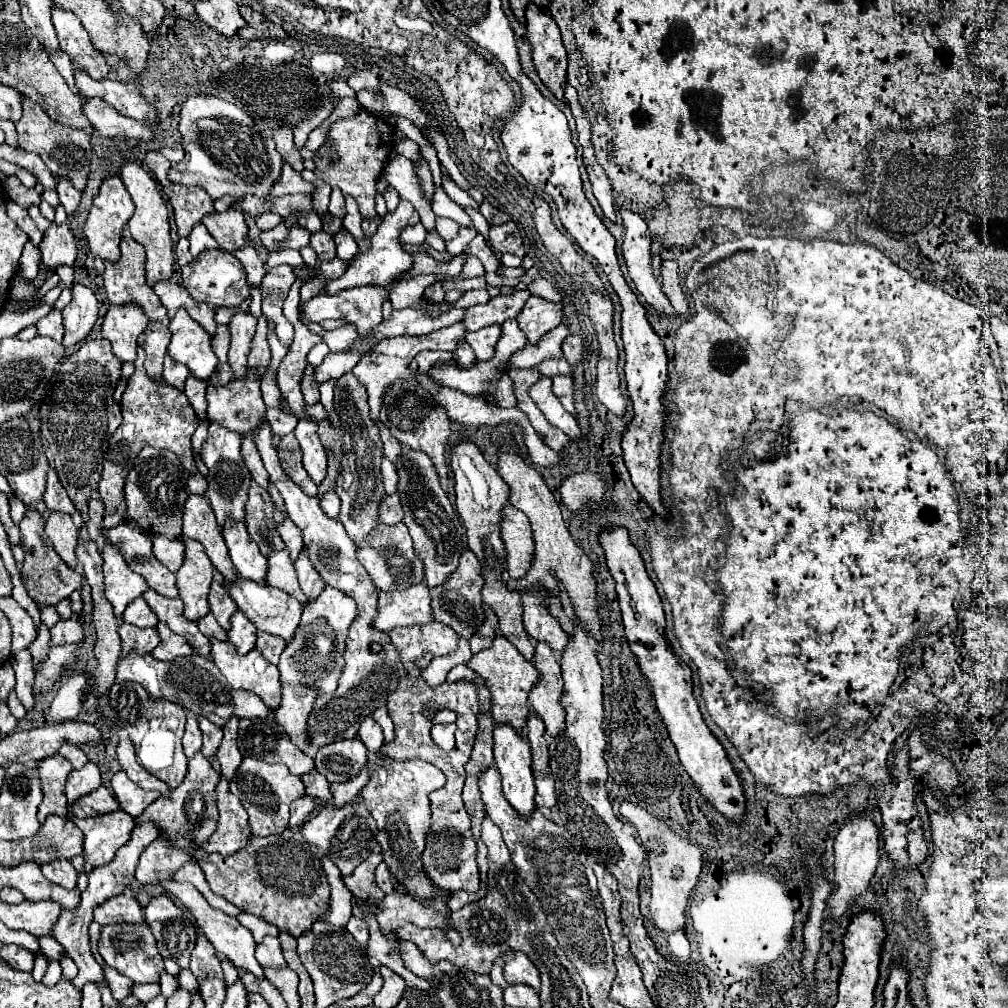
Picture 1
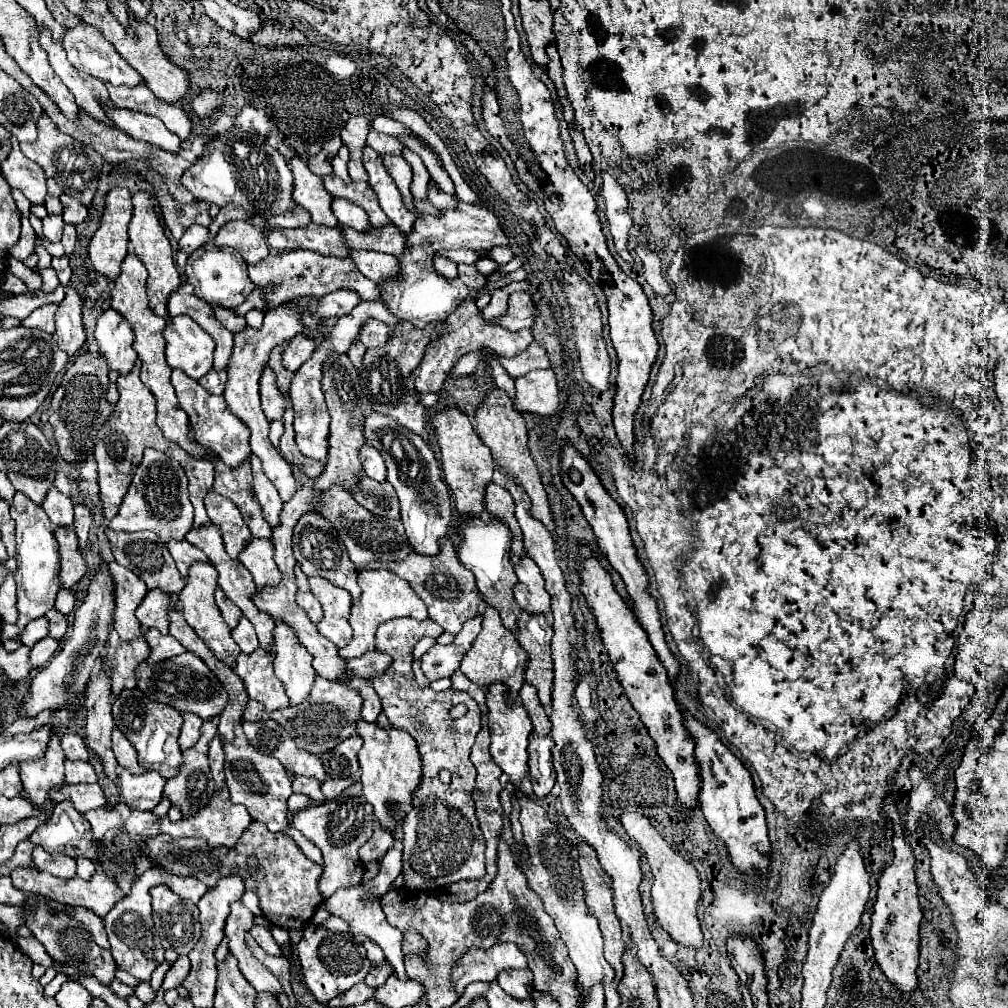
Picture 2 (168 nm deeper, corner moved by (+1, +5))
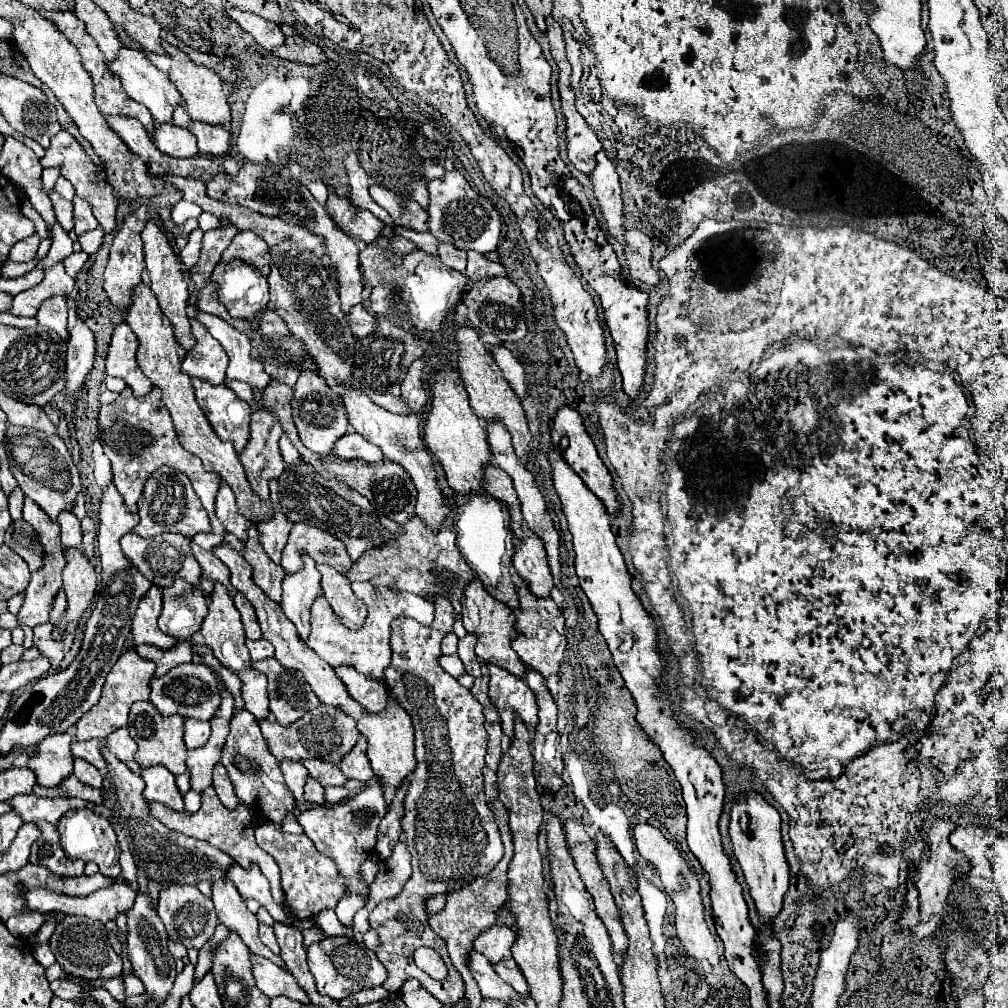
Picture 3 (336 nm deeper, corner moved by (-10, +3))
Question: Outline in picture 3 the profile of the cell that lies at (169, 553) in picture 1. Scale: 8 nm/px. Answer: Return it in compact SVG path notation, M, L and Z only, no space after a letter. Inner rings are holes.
M190 543L190 551L192 551L194 559L196 559L196 561L200 563L200 567L202 567L200 587L204 589L204 595L206 595L206 597L210 595L210 591L212 591L212 587L214 587L216 581L220 581L222 585L226 585L228 591L230 591L230 595L236 593L234 587L230 585L230 571L226 571L226 565L224 565L218 557L214 557L210 551L198 547L196 543Z

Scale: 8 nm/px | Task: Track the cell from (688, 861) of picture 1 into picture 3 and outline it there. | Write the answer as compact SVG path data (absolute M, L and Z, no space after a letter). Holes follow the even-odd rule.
M638 823L634 827L634 841L636 841L638 853L656 867L656 871L658 871L662 883L664 883L666 893L670 895L670 899L676 905L676 925L674 927L678 931L678 939L682 941L686 953L690 957L694 957L696 961L708 961L712 965L718 965L716 939L714 939L714 935L708 929L706 919L704 919L704 905L702 905L702 897L700 897L700 883L698 883L696 875L690 871L690 867L686 865L686 861L682 859L680 851L662 835L662 831L658 827L652 827L648 823Z

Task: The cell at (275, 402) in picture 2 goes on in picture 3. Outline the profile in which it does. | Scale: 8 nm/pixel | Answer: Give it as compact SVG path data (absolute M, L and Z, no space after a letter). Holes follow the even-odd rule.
M258 409L252 413L250 431L250 443L240 453L240 463L254 495L268 499L268 481L276 479L284 471L284 461L278 451L282 425L274 411Z

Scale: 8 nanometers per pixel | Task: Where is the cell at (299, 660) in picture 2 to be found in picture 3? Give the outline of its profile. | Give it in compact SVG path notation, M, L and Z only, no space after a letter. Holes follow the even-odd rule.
M304 557L304 569L288 573L282 589L282 611L296 625L300 639L306 643L310 635L310 607L314 599L322 595L320 575L314 559Z

